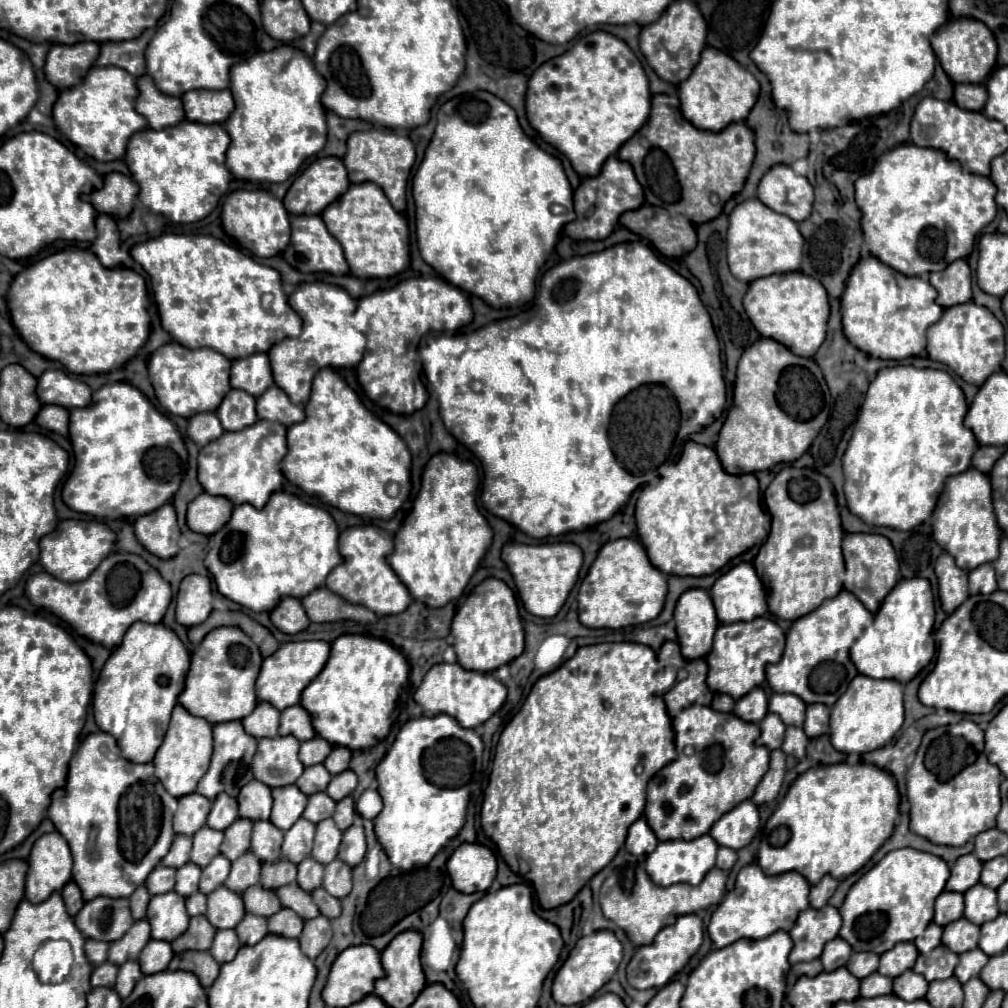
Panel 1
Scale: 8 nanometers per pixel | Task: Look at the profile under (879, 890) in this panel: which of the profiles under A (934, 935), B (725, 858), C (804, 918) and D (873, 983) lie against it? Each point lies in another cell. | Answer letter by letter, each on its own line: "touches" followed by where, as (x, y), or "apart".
A: touches (924, 930)
B: apart
C: touches (841, 920)
D: apart

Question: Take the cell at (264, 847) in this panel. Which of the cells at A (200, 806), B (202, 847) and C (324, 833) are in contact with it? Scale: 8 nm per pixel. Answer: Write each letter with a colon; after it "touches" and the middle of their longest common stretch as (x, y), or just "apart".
A: apart
B: apart
C: apart

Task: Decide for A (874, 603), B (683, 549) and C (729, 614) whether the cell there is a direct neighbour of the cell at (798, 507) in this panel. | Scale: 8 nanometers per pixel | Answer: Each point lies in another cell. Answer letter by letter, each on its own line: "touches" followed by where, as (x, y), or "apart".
A: touches (843, 560)
B: touches (762, 501)
C: touches (763, 585)

